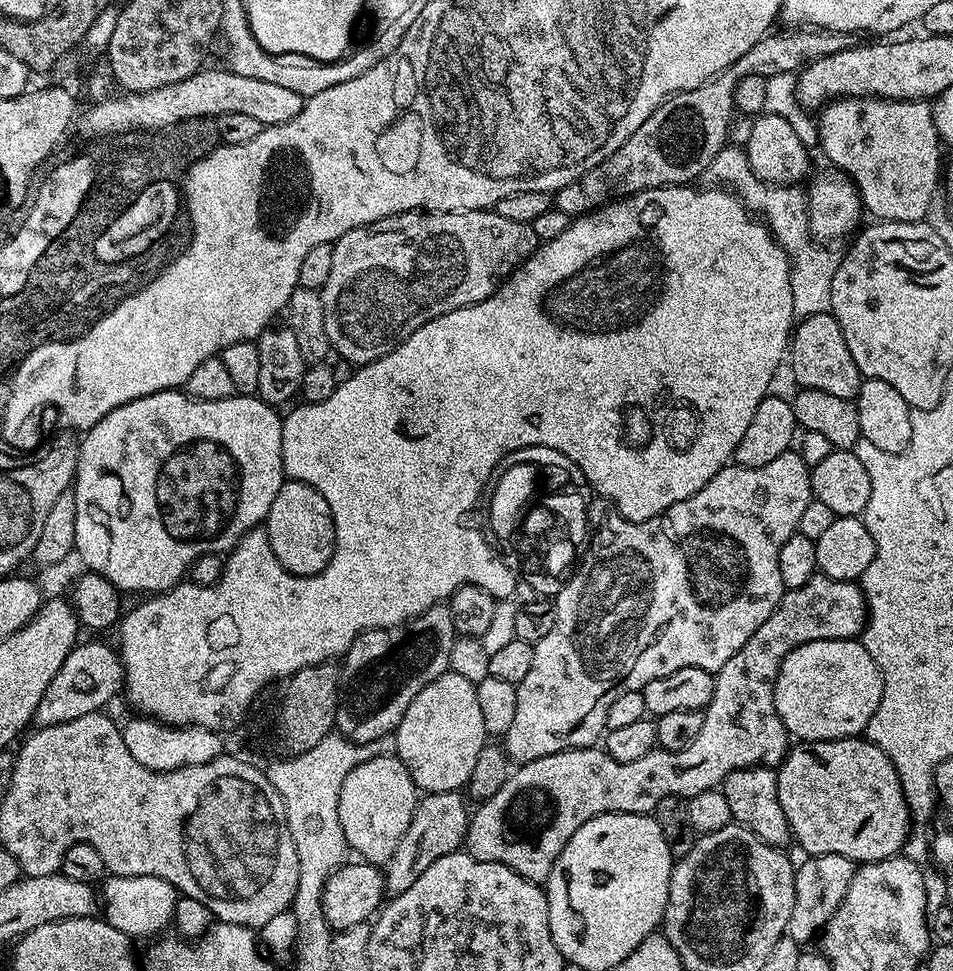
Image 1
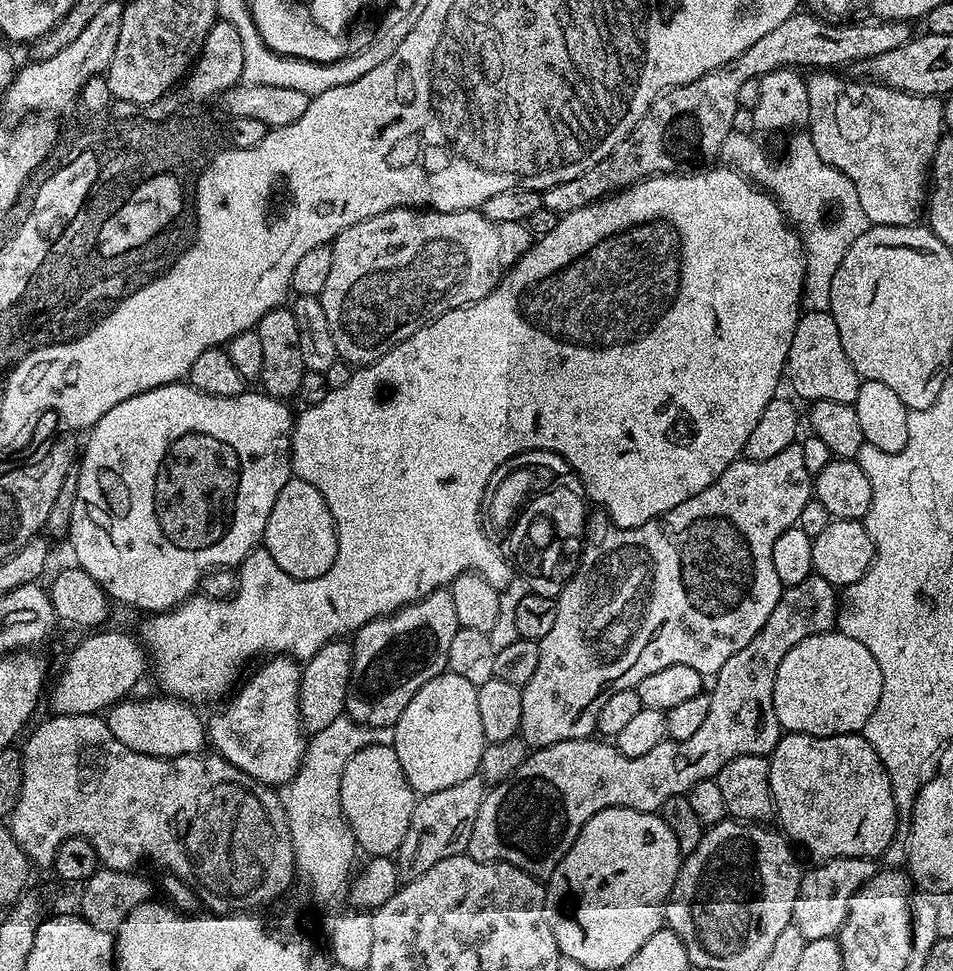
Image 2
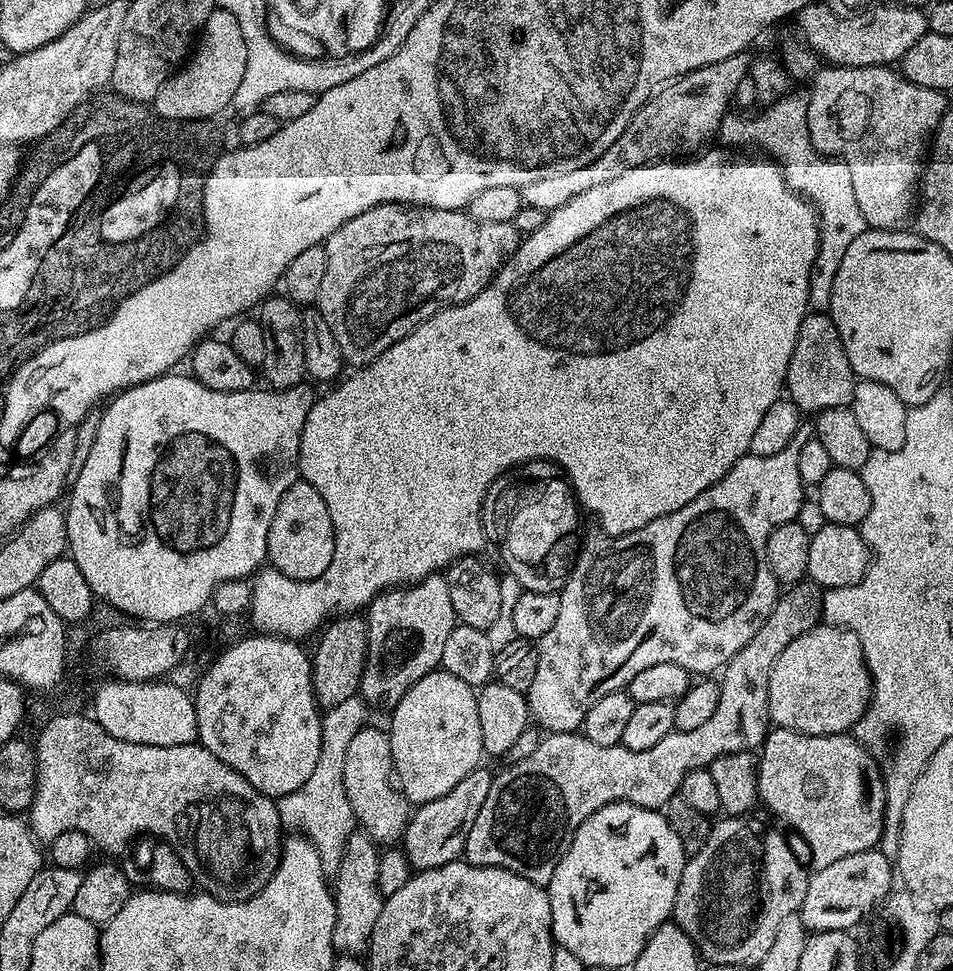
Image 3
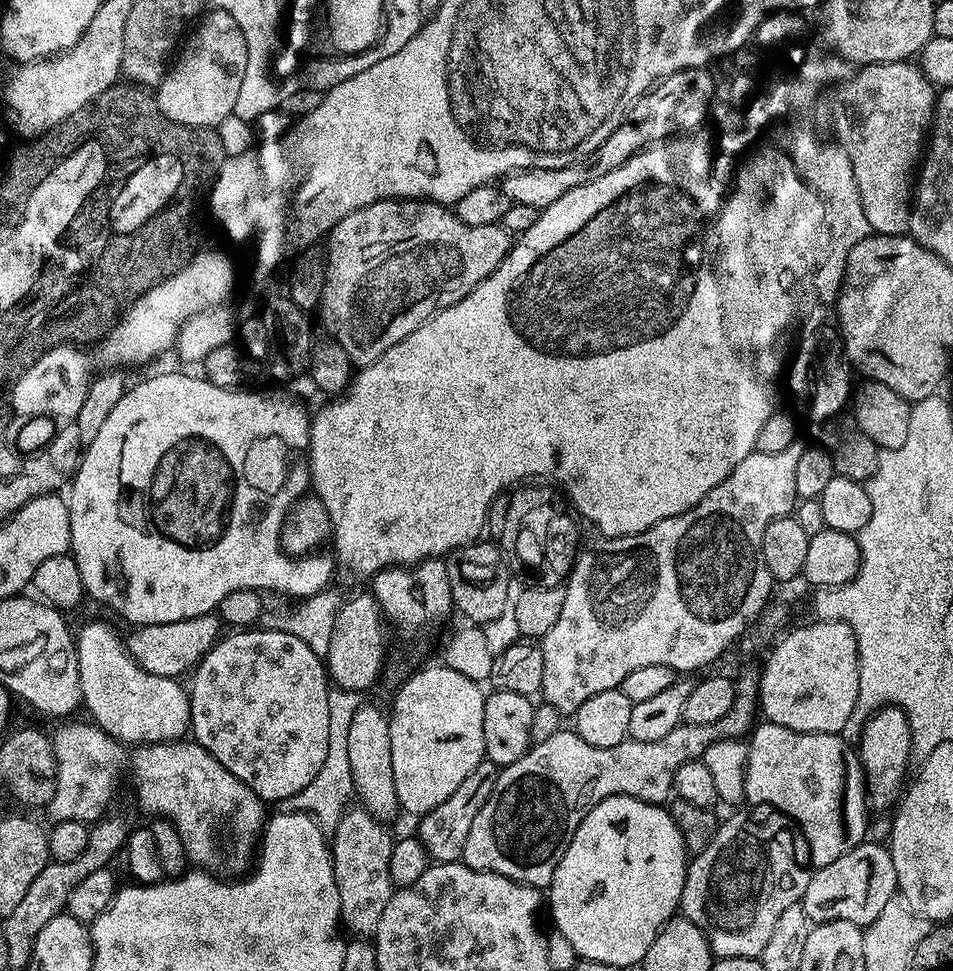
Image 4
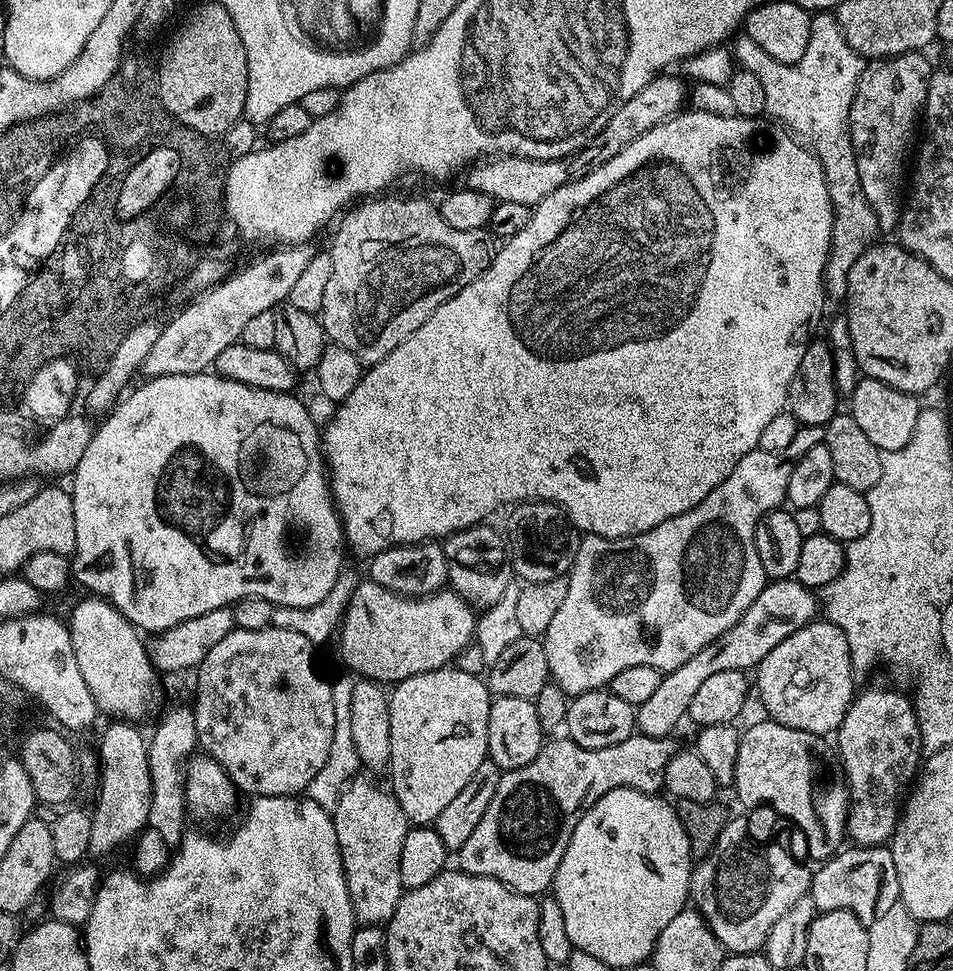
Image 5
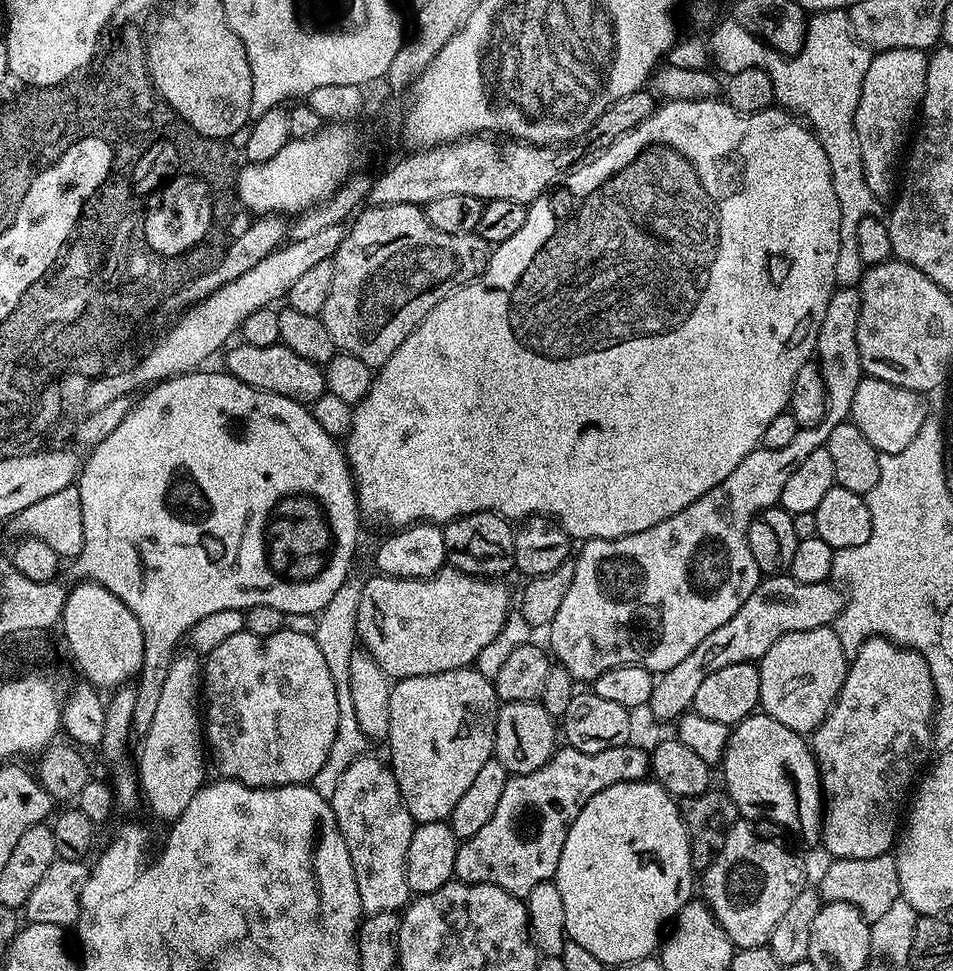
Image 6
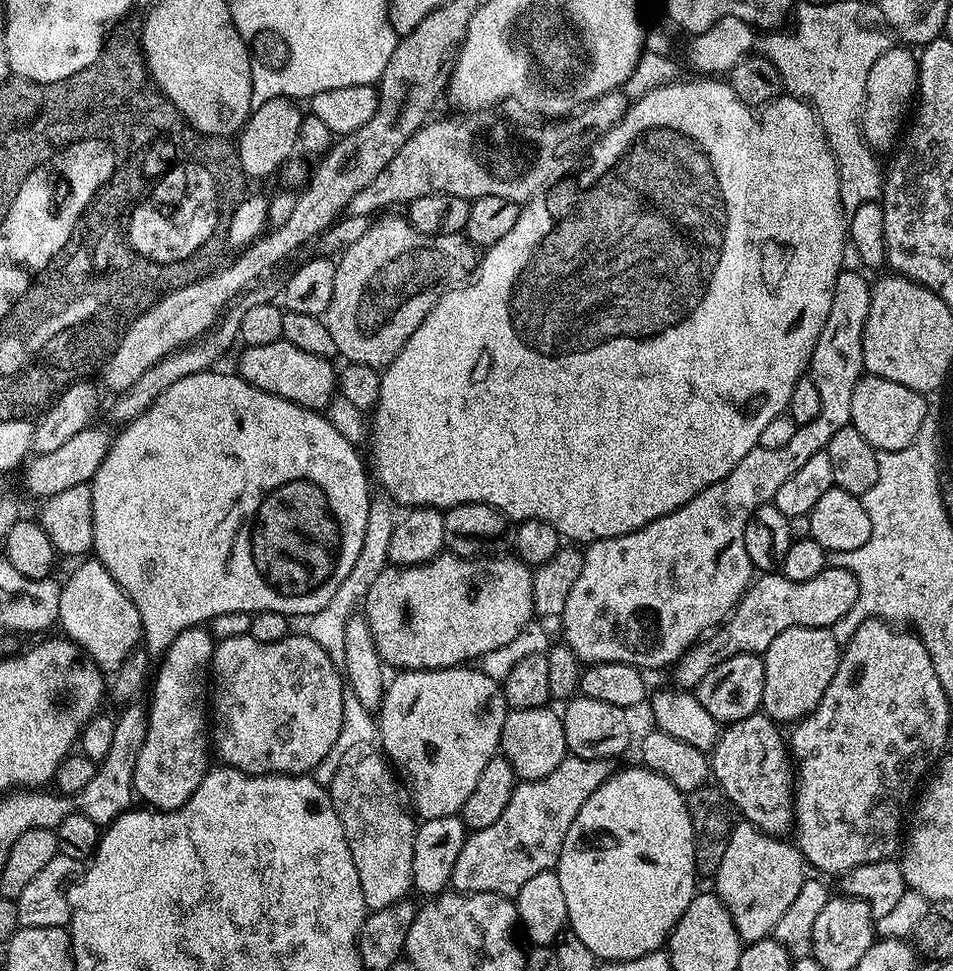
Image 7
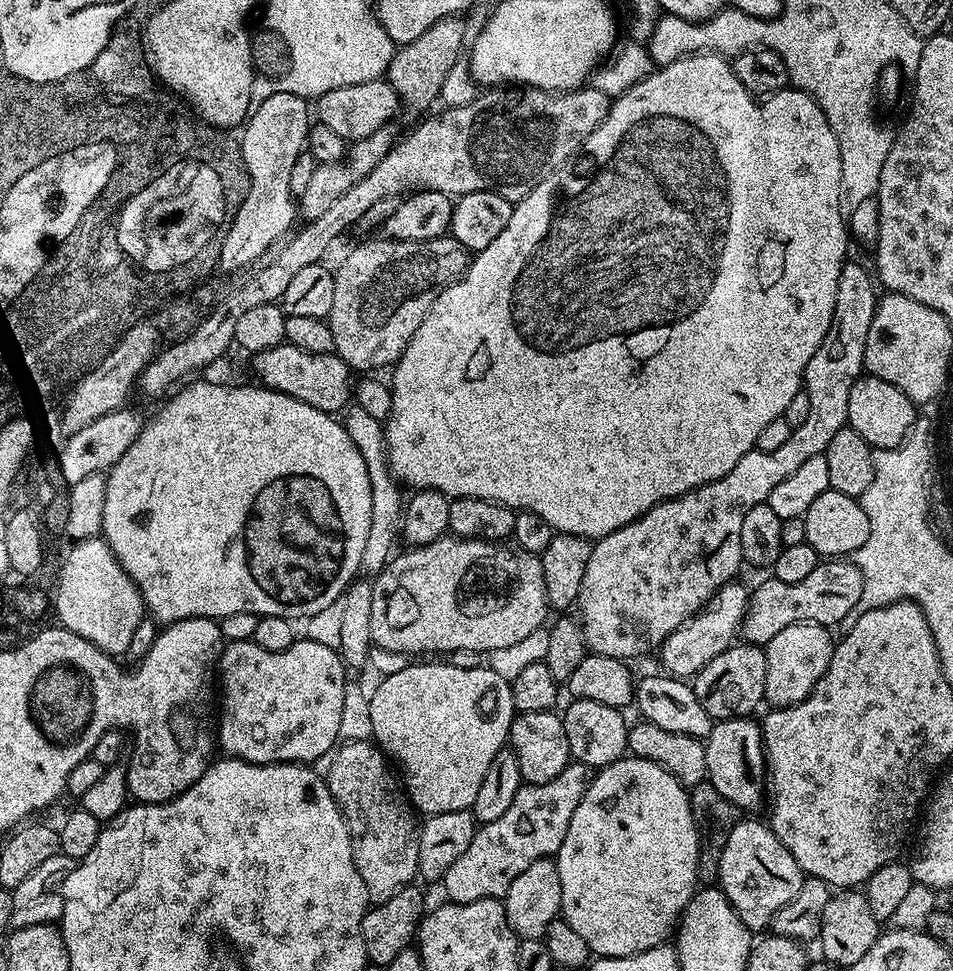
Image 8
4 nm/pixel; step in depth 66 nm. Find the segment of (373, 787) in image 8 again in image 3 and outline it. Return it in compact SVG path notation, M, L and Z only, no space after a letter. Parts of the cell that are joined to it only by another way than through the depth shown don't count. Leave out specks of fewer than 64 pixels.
M354 830L344 847L340 865L334 870L334 895L336 898L336 917L334 918L334 934L332 946L340 954L364 954L368 951L368 943L374 930L374 922L378 922L378 914L382 914L385 897L380 895L380 854L381 849L376 841L370 839L363 830Z

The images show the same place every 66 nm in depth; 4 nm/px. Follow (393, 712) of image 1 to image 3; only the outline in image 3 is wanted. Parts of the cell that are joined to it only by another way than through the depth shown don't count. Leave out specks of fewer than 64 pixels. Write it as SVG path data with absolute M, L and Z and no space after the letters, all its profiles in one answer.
M447 575L428 576L419 584L409 584L380 593L366 609L368 657L362 670L358 693L365 704L376 708L395 709L398 702L426 674L442 664L446 638L458 624L450 602Z

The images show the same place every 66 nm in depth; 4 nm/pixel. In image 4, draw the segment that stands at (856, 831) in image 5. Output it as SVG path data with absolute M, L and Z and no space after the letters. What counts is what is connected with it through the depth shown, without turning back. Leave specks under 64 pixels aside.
M885 706L867 717L859 732L858 757L860 767L864 769L866 795L873 809L891 809L901 795L900 783L903 782L912 760L912 735L906 714L901 708Z

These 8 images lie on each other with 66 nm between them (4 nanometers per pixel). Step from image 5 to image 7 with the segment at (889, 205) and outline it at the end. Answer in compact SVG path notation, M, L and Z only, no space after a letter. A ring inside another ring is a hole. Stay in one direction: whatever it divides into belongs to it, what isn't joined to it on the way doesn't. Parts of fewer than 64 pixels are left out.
M893 46L884 51L870 66L870 74L866 74L866 94L860 125L864 140L878 152L890 147L899 139L904 126L904 115L909 115L910 105L920 87L920 65L918 56L911 47ZM900 47L900 48L899 48ZM913 52L913 53L912 53ZM912 100L912 101L911 101ZM908 103L909 108L908 108Z

